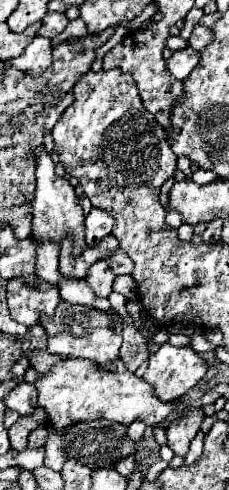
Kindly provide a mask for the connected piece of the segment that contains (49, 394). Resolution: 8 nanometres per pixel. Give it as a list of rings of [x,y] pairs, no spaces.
[[[63,359],[59,365],[53,365],[51,371],[43,373],[41,379],[35,381],[39,391],[37,403],[49,415],[49,423],[55,429],[67,429],[75,423],[89,423],[97,419],[107,419],[111,423],[131,425],[135,419],[145,425],[157,425],[167,419],[169,413],[181,407],[179,401],[163,403],[153,395],[153,387],[129,373],[121,361],[117,361],[115,371],[105,371],[93,365],[87,359]]]

